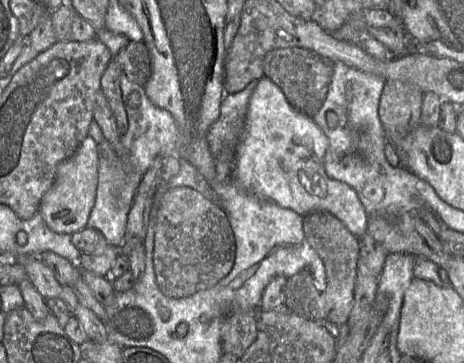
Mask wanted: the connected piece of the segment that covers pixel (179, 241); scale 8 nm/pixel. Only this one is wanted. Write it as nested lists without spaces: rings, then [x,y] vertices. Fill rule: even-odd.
[[[169,188],[162,197],[155,225],[154,270],[162,293],[185,298],[225,278],[236,258],[236,240],[222,207],[196,189]]]

